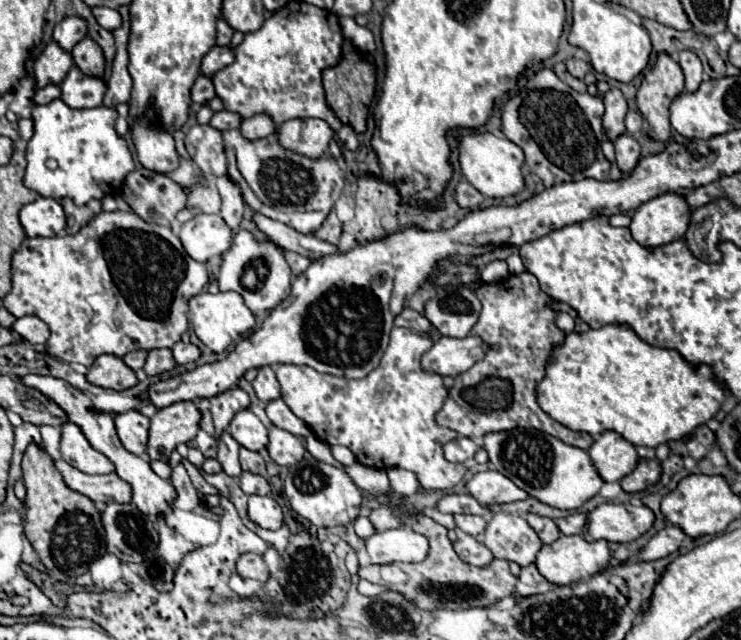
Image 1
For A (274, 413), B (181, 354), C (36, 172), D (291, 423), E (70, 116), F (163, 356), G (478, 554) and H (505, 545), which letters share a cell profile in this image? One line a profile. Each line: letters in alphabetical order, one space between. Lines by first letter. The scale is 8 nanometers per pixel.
A D
B
C E
F
G
H

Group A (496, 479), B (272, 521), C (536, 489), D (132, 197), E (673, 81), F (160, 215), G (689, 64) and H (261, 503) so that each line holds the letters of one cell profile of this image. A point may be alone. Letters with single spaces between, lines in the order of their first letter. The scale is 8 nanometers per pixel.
A
B H
C
D F
E
G

